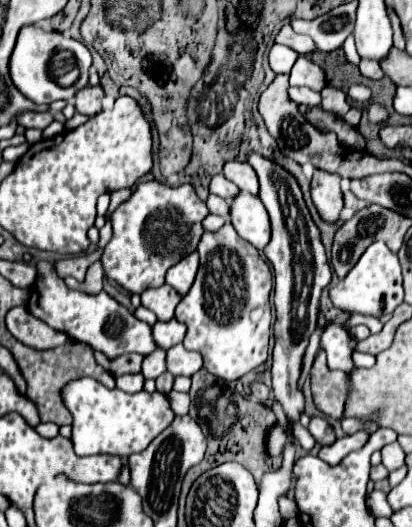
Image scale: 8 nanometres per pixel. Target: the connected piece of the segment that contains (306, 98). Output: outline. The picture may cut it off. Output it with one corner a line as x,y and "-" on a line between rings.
290,86
290,98
296,100
298,104
304,104
308,108
314,108
314,106
320,106
320,92
314,92
310,88
294,88

